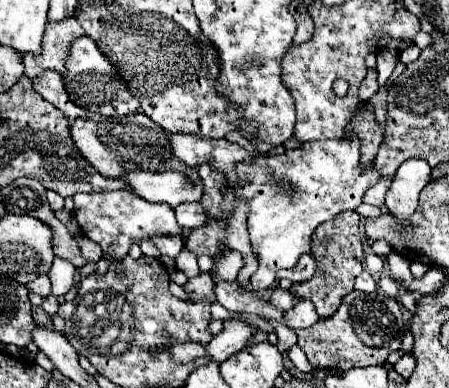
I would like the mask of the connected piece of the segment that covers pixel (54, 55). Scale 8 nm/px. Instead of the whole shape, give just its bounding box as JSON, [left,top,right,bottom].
[23,17,85,79]

